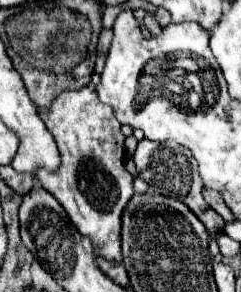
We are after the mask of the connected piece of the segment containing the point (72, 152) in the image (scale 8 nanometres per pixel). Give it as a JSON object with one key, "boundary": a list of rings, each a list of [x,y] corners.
{"boundary":[[[86,86],[62,92],[52,100],[52,106],[46,110],[38,108],[38,114],[58,144],[60,166],[54,172],[38,168],[34,176],[42,188],[54,194],[66,208],[80,234],[92,240],[96,256],[104,256],[112,262],[122,258],[122,210],[134,194],[134,178],[124,168],[124,134],[120,132],[120,122],[114,118],[112,108],[102,104],[96,92]]]}

